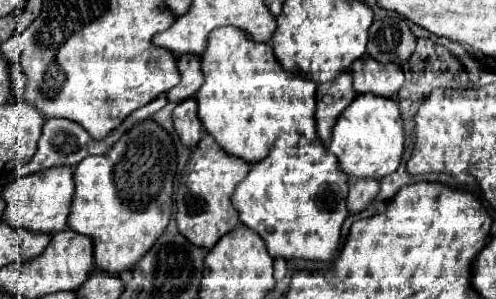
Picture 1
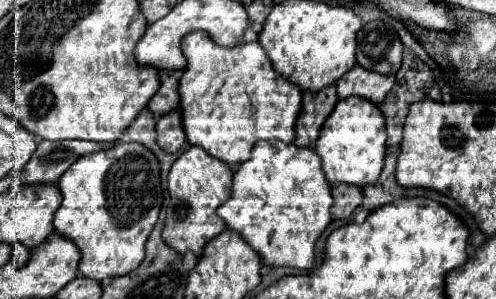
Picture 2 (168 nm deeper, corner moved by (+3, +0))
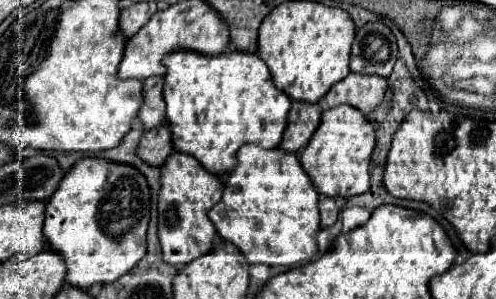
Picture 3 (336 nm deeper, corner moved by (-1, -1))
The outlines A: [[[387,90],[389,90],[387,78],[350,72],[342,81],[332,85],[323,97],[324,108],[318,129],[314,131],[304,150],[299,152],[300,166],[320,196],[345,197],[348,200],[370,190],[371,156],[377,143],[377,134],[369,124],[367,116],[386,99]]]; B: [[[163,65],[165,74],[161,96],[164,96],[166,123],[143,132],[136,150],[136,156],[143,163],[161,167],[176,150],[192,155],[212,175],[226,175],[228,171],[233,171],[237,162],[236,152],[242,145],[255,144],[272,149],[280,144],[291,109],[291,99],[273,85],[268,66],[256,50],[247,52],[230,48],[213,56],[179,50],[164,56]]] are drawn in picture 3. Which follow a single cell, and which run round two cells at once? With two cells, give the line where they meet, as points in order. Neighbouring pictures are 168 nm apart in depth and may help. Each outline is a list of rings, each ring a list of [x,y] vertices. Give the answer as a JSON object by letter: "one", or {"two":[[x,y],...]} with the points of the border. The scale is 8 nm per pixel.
{"A":{"two":[[324,107],[346,103],[357,108],[366,116]]},"B":{"two":[[165,123],[168,125],[173,149]]}}

